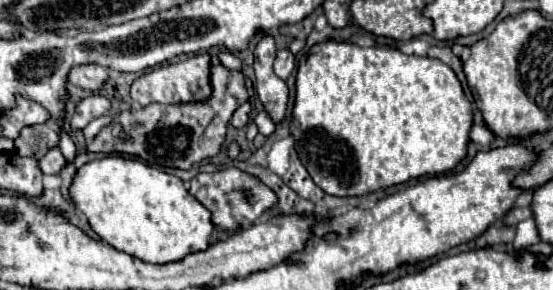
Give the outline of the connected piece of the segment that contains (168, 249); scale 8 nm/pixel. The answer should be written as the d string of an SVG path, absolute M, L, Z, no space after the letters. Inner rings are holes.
M110 155L102 159L94 159L82 165L70 185L70 197L74 207L82 211L90 223L90 227L98 233L98 237L118 251L138 257L146 263L168 263L178 261L192 251L202 251L208 247L208 237L214 231L210 221L210 211L202 207L182 185L176 175L154 169L138 159L126 159L120 155Z

